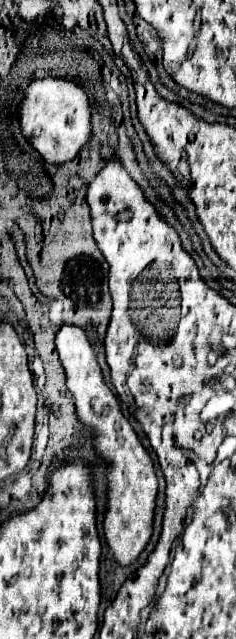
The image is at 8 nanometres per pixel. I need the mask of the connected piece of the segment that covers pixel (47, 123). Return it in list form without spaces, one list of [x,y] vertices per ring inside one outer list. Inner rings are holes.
[[[40,78],[26,86],[22,100],[18,102],[18,124],[22,136],[34,146],[34,150],[50,164],[64,164],[76,158],[80,148],[88,142],[90,134],[90,104],[86,92],[66,78]]]

